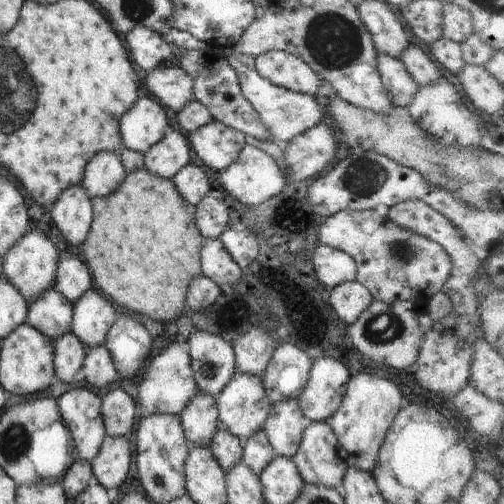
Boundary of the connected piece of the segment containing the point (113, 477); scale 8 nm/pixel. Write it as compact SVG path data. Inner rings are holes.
M106 435L99 453L91 462L93 477L106 489L120 488L130 472L129 439Z

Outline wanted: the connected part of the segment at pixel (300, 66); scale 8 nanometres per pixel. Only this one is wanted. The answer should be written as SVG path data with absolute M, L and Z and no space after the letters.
M268 51L255 57L258 74L276 86L312 95L324 93L326 85L303 60L286 51Z

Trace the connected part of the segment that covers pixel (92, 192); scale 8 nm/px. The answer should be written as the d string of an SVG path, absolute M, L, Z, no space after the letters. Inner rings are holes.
M102 151L87 162L82 186L89 198L98 198L114 192L127 175L118 152Z

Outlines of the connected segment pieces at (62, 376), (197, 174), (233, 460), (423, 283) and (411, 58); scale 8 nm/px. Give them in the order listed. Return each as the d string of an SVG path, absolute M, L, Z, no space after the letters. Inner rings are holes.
M68 332L53 343L53 349L53 365L57 377L62 382L74 382L78 370L84 364L88 351L86 346L75 334Z
M188 163L176 176L171 178L176 190L194 206L206 196L214 194L208 176L202 168Z
M219 424L209 449L213 457L219 462L222 470L227 473L232 467L242 462L243 445L238 437L224 430Z
M372 209L340 211L326 217L324 224L318 228L318 240L323 245L347 252L355 260L357 281L370 291L374 301L382 301L386 304L394 304L398 301L428 300L433 294L441 292L452 270L451 258L439 244L403 229L388 217L382 217Z
M410 44L398 60L404 63L408 74L420 87L432 85L442 79L441 72L434 64L433 58L428 57L417 45Z

